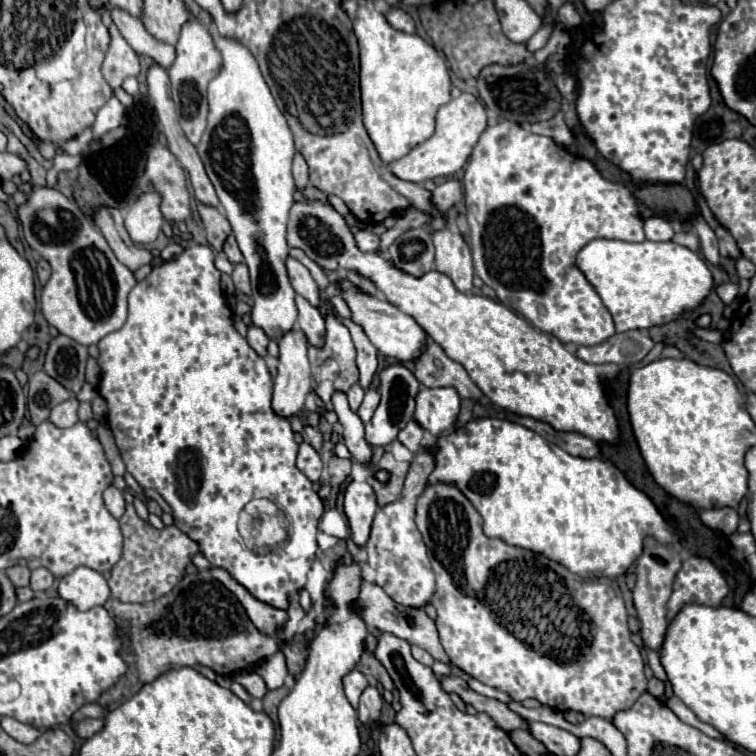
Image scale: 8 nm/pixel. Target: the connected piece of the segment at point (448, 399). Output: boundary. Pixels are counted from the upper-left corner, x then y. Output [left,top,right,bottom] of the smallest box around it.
[413,387,461,437]

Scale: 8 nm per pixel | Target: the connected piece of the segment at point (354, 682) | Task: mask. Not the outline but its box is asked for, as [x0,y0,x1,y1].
[343,669,369,709]

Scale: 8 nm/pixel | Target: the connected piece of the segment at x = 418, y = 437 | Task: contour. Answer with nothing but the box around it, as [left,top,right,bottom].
[397,421,423,453]

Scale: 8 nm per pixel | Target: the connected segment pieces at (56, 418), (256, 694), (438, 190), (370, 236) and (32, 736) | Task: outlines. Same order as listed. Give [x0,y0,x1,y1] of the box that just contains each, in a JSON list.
[[49,397,79,427],[233,669,269,699],[431,179,463,213],[355,231,381,251],[1,717,41,743]]

